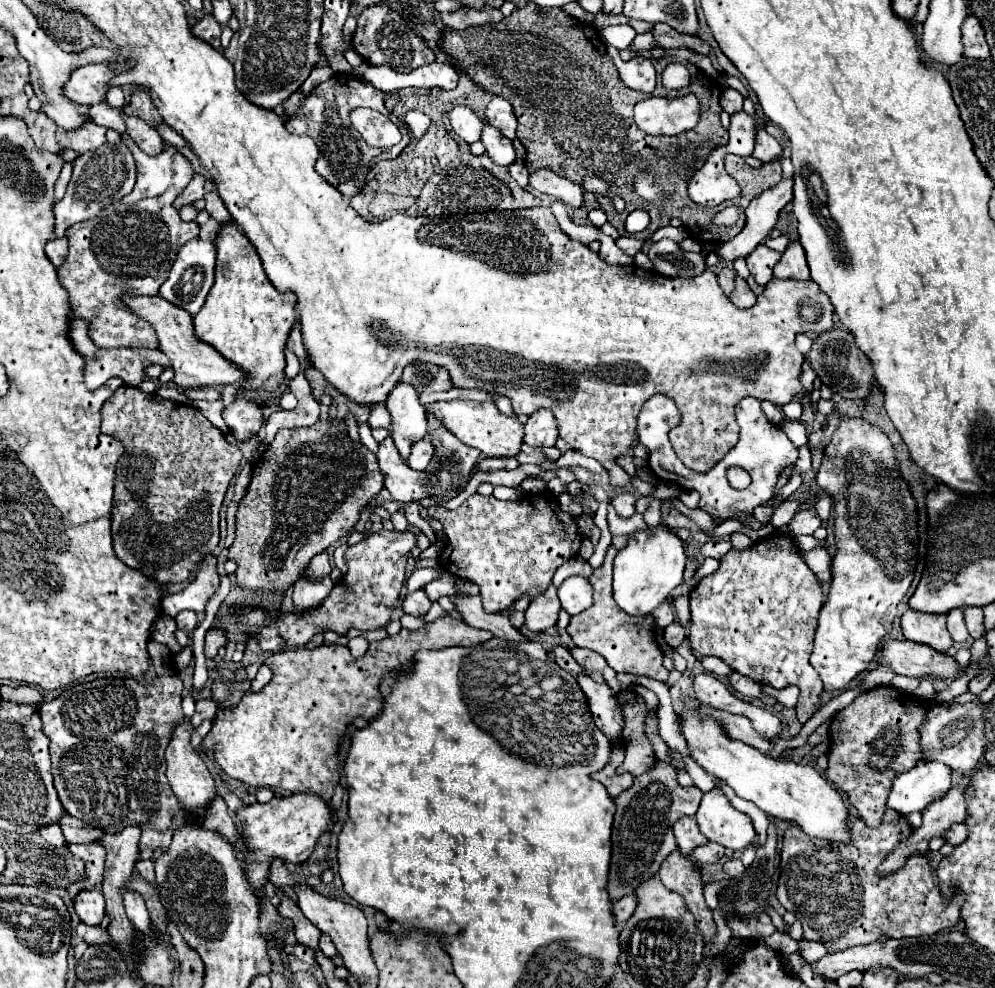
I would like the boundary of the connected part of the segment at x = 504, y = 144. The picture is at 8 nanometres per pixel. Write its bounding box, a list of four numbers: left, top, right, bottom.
[482,125,516,167]

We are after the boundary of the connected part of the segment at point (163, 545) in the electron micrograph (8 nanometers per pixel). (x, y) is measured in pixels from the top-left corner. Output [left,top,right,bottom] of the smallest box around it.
[102,385,242,585]

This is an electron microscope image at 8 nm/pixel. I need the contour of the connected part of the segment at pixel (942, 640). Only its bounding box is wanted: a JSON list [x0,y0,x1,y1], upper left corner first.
[900,609,954,653]

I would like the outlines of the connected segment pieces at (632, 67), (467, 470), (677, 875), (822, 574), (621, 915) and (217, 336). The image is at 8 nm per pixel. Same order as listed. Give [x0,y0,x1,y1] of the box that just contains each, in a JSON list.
[[608,47,656,93],[378,425,480,503],[658,849,716,941],[800,547,832,583],[612,895,636,925],[194,223,296,441]]

